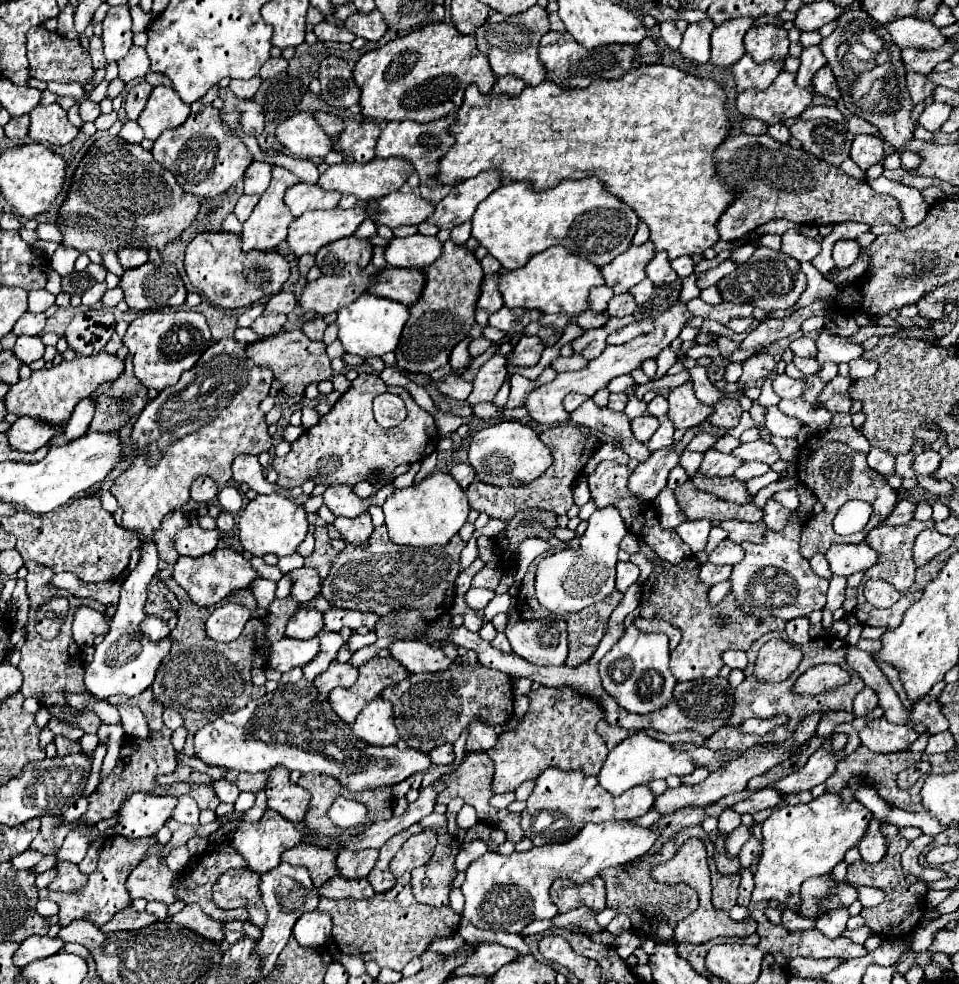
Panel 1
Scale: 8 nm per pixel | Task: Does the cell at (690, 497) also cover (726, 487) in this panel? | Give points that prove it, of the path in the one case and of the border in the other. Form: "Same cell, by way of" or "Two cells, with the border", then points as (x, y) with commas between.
Two cells, with the border (693, 479), (693, 483), (698, 490), (709, 492), (720, 500), (739, 505), (751, 503)

